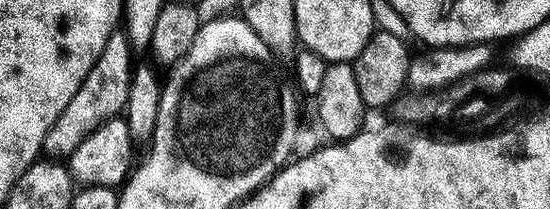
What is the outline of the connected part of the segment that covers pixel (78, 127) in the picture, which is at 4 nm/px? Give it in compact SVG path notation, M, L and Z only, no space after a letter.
M117 30L110 34L106 42L106 50L102 50L86 82L82 82L78 94L70 102L68 111L60 116L59 122L52 128L50 148L54 151L64 152L64 154L72 153L90 133L98 130L105 120L117 119L125 111L130 98L134 69L132 48L128 45L128 40L130 36L127 31Z

